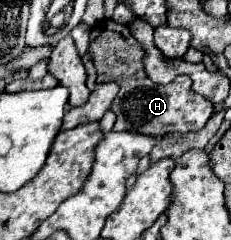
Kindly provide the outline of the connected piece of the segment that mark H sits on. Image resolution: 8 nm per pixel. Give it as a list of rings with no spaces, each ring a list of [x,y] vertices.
[[[100,21],[90,31],[90,55],[96,67],[96,83],[116,83],[120,87],[118,95],[112,101],[112,111],[116,115],[116,123],[112,131],[132,131],[144,133],[150,137],[162,137],[166,133],[188,133],[198,131],[206,125],[206,121],[214,113],[214,105],[210,101],[198,97],[192,91],[192,81],[188,75],[178,75],[170,85],[156,85],[148,79],[142,67],[144,51],[140,43],[132,37],[128,25],[120,25],[114,21]]]

